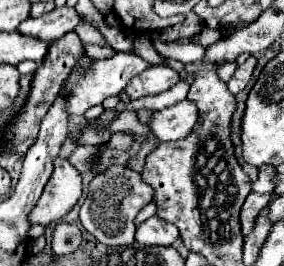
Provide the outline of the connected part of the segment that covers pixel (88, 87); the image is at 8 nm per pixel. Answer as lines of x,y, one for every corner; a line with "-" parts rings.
115,54
105,60
93,60
93,68
89,68
89,72
77,72
77,76
69,76
67,90
63,90
63,96
67,98
67,112
83,114
87,108
101,104
107,96
117,96
121,90
125,90
125,84
145,68
149,68
149,64
137,54

